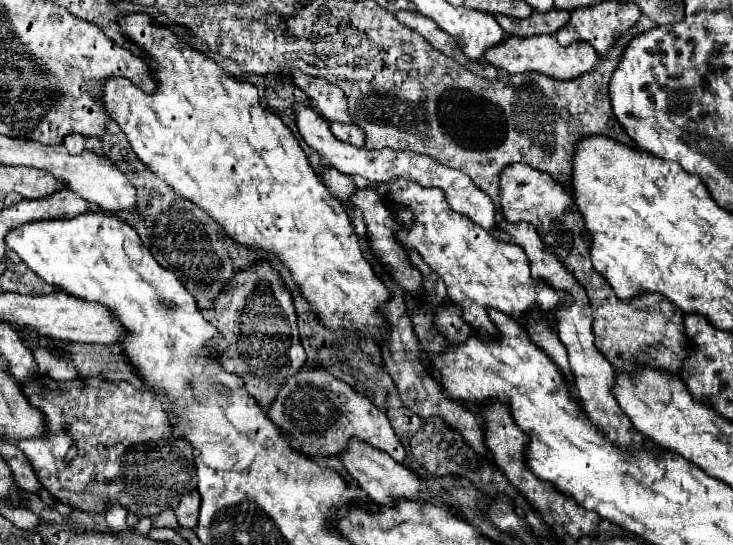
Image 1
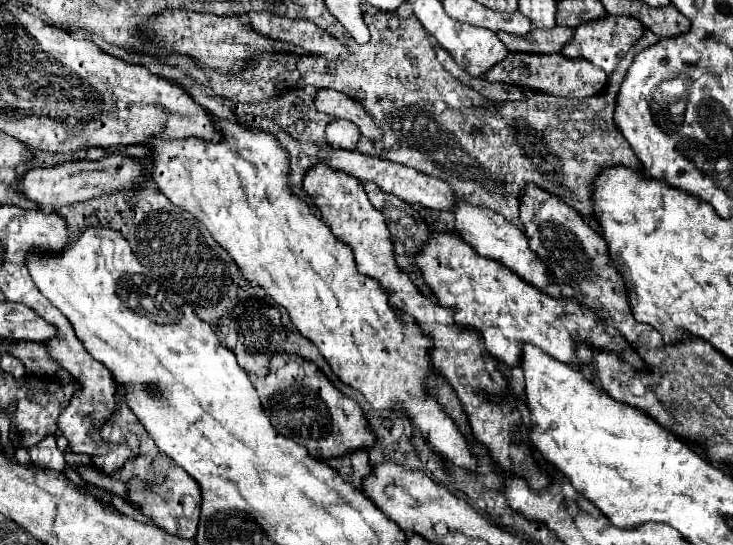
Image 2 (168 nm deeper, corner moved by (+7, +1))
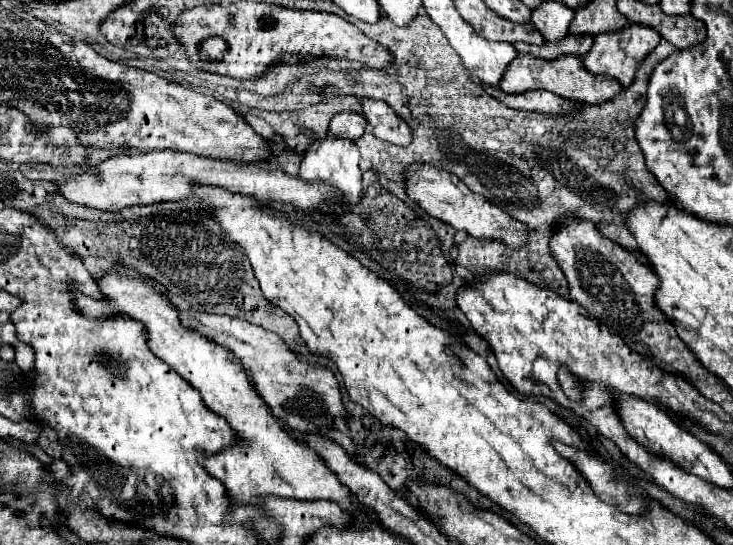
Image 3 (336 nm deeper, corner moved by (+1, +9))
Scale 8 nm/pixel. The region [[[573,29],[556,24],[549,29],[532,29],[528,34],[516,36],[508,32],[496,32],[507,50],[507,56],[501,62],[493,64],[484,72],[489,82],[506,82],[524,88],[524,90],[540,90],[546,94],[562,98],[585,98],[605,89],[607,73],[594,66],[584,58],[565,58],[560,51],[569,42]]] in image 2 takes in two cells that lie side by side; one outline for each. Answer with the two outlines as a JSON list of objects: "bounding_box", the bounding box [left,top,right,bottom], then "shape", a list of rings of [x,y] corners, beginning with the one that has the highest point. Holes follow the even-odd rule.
[{"bounding_box":[496,24,573,54],"shape":[[[556,24],[549,29],[534,28],[523,36],[502,31],[496,32],[496,34],[509,52],[556,54],[560,53],[566,42],[569,42],[573,29],[569,26]]]},{"bounding_box":[484,52,607,98],"shape":[[[508,52],[504,60],[493,64],[484,72],[489,82],[506,82],[524,88],[540,90],[562,98],[585,98],[605,89],[607,73],[584,58],[565,58],[563,54],[531,54]]]}]

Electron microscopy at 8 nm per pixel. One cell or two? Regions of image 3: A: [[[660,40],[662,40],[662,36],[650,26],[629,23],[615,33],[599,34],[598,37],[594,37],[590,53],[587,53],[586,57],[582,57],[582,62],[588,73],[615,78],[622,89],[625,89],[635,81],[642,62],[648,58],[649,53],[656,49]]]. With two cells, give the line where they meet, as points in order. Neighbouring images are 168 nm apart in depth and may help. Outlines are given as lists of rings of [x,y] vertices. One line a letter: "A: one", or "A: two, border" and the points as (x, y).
A: one

